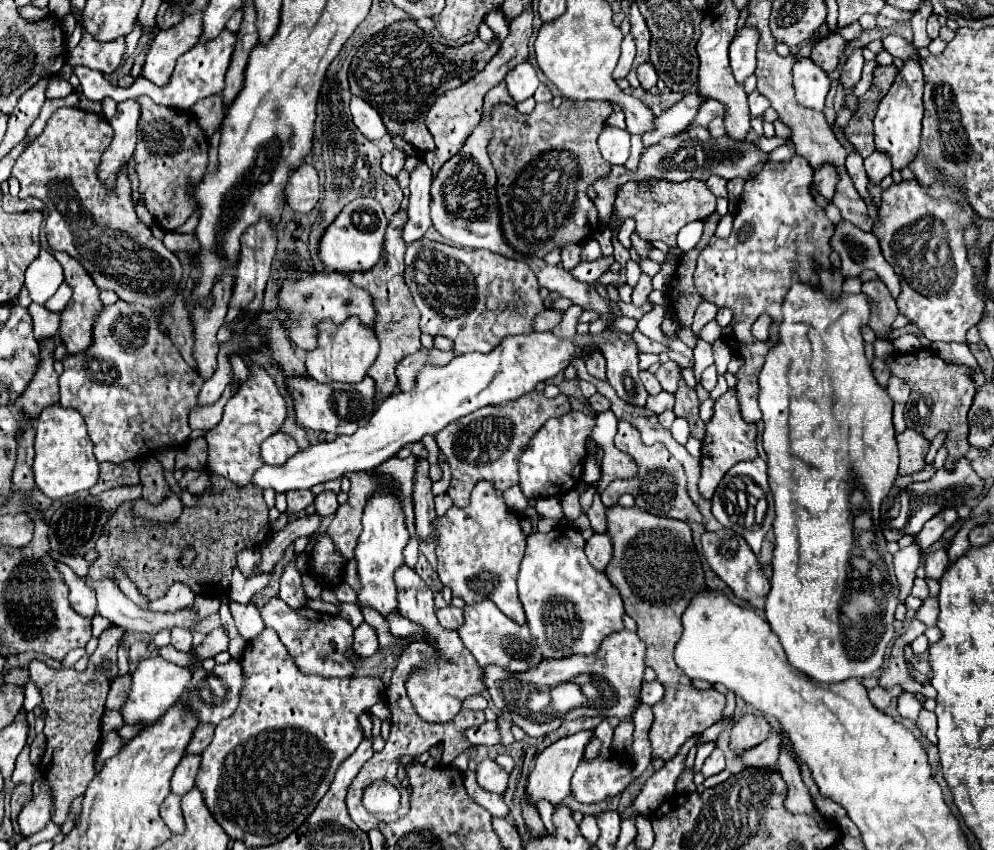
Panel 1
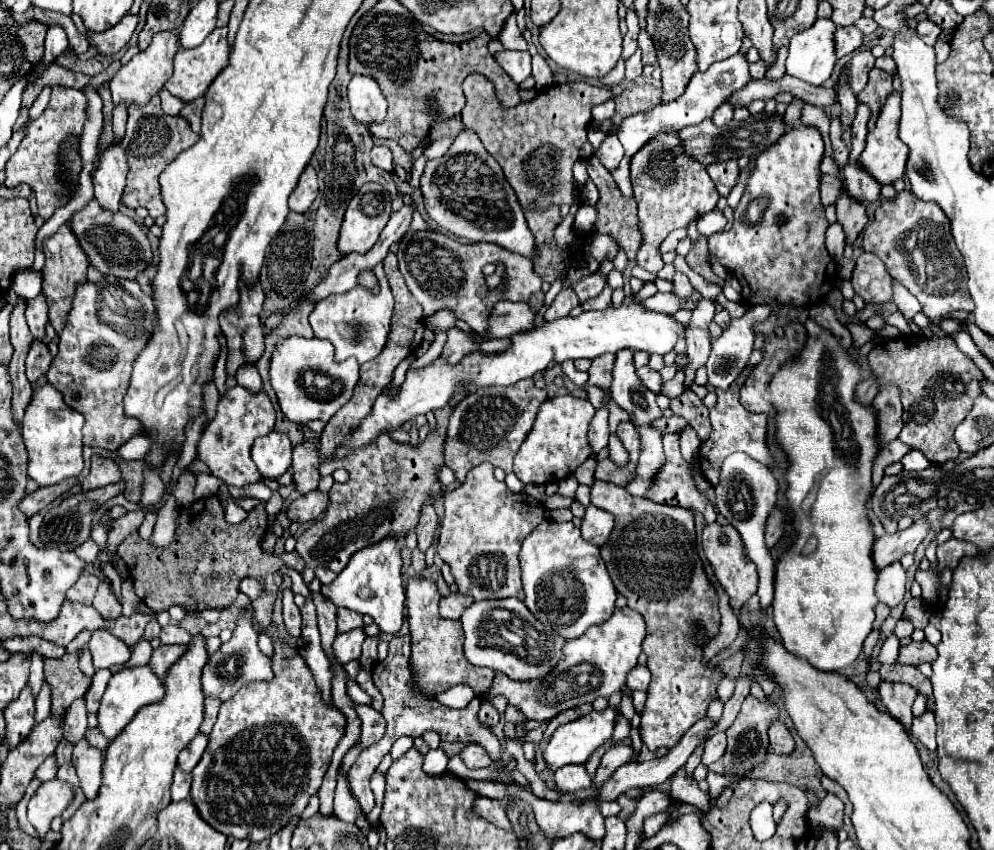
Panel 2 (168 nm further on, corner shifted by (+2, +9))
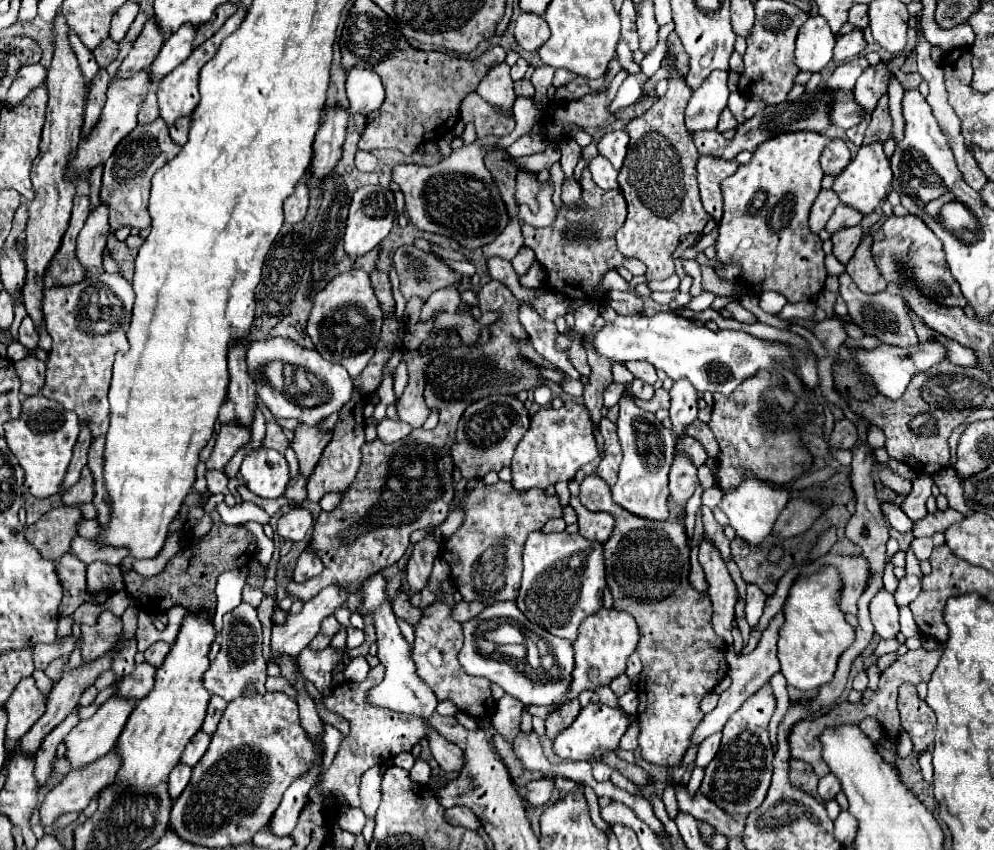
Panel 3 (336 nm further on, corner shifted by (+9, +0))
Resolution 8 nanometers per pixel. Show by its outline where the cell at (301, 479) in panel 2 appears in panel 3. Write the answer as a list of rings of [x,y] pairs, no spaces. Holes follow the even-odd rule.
[[[321,422],[315,426],[307,426],[307,424],[299,424],[295,428],[295,438],[293,438],[293,450],[299,458],[299,470],[303,472],[303,476],[309,476],[313,472],[313,468],[317,466],[321,452],[325,450],[327,442],[331,442],[333,432],[331,430],[323,430]]]

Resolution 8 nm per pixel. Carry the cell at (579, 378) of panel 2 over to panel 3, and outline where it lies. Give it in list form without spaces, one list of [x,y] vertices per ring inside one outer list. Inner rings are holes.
[[[521,304],[519,318],[521,318],[521,324],[525,326],[525,330],[529,332],[531,344],[539,352],[539,356],[542,356],[554,367],[565,372],[565,374],[569,374],[571,378],[579,378],[579,372],[571,366],[567,354],[555,348],[555,340],[559,338],[559,332],[557,332],[555,322],[543,320],[527,304]]]

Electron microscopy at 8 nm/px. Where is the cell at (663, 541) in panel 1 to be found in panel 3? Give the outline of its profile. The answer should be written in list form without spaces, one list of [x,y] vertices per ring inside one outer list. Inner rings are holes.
[[[595,474],[585,476],[581,482],[579,500],[589,510],[605,510],[615,516],[615,530],[611,538],[605,542],[605,566],[607,566],[607,586],[613,594],[613,608],[629,612],[641,630],[641,638],[637,644],[637,656],[641,658],[643,672],[639,678],[637,694],[639,694],[639,748],[641,756],[647,762],[659,766],[677,768],[691,744],[691,732],[695,732],[699,720],[703,720],[703,712],[699,708],[703,696],[711,692],[717,682],[727,674],[725,646],[723,638],[719,638],[711,628],[711,602],[705,592],[697,592],[689,584],[689,546],[685,528],[681,522],[651,522],[639,520],[623,508],[615,508],[611,500],[611,488]]]

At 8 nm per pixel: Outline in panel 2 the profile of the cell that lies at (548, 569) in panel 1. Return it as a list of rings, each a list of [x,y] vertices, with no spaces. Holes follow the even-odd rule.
[[[540,523],[522,543],[520,569],[526,593],[524,605],[562,639],[578,639],[592,625],[604,623],[614,613],[618,593],[600,557],[600,549],[586,543],[574,523]]]

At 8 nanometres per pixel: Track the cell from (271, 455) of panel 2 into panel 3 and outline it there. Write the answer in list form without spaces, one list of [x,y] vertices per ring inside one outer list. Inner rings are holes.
[[[259,448],[243,460],[241,478],[255,496],[279,498],[289,484],[289,466],[277,450]]]

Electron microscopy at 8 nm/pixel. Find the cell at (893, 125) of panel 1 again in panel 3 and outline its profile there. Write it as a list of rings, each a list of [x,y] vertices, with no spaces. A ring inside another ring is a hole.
[[[869,144],[859,148],[857,158],[853,158],[851,164],[843,170],[843,176],[839,176],[833,182],[833,192],[839,196],[841,204],[855,208],[863,216],[869,216],[887,196],[887,188],[891,186],[891,180],[893,180],[893,174],[889,168],[889,160],[883,152],[883,144]]]

